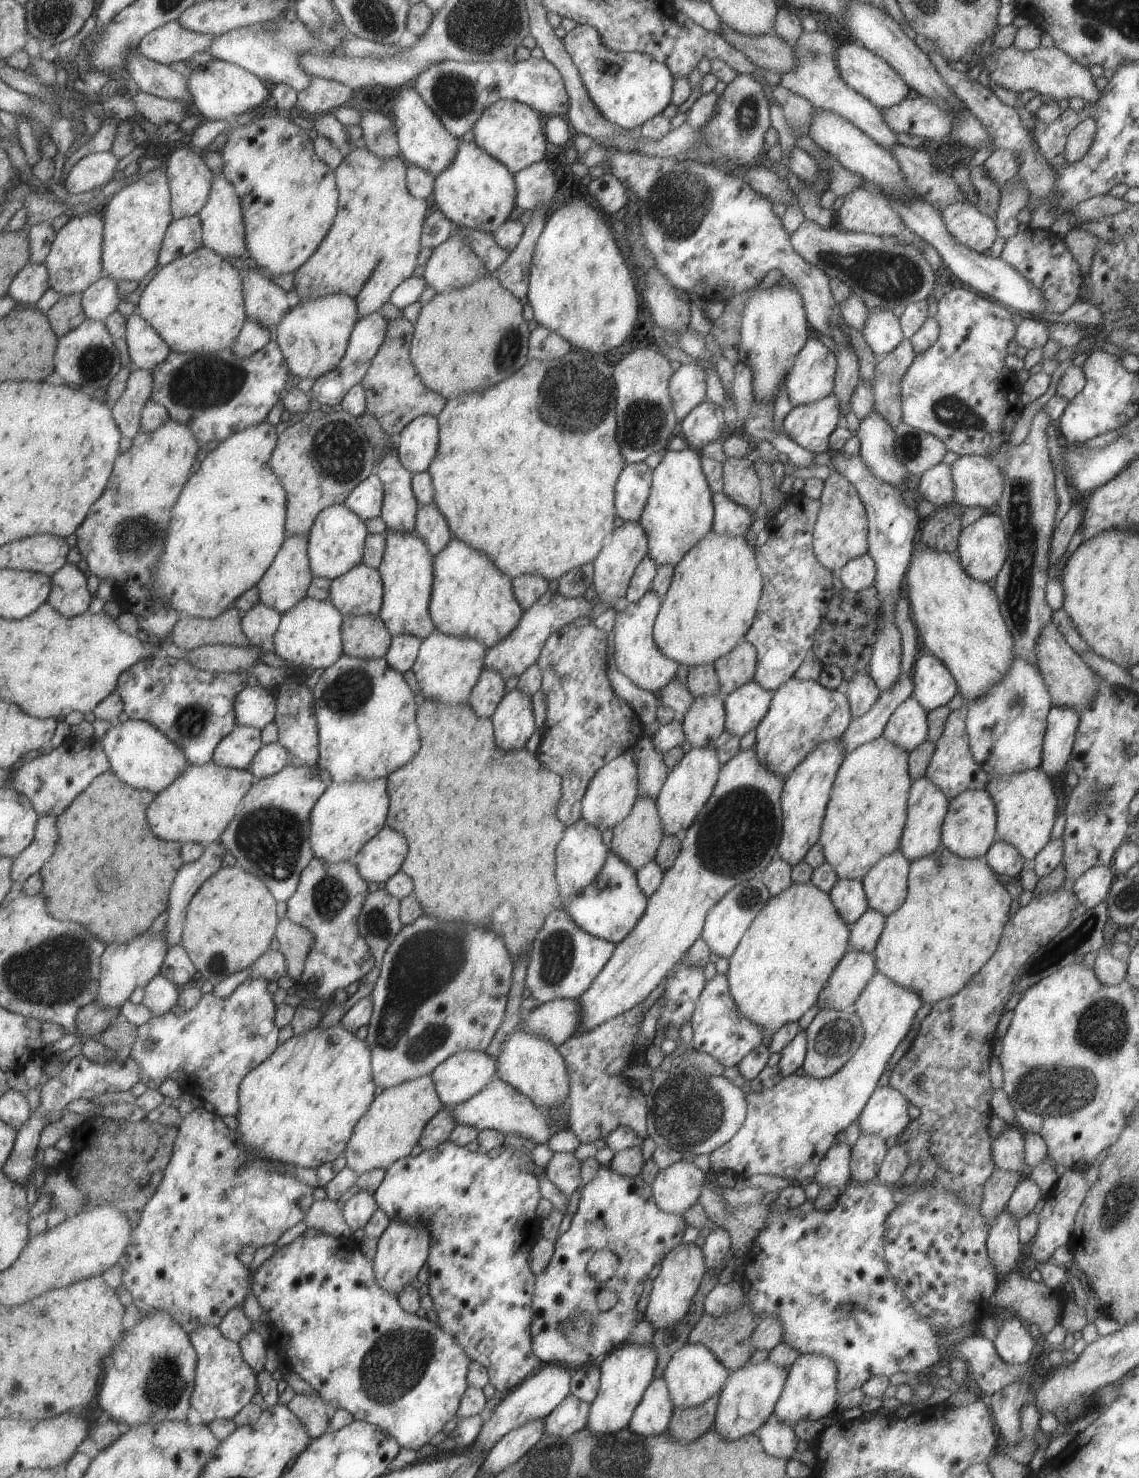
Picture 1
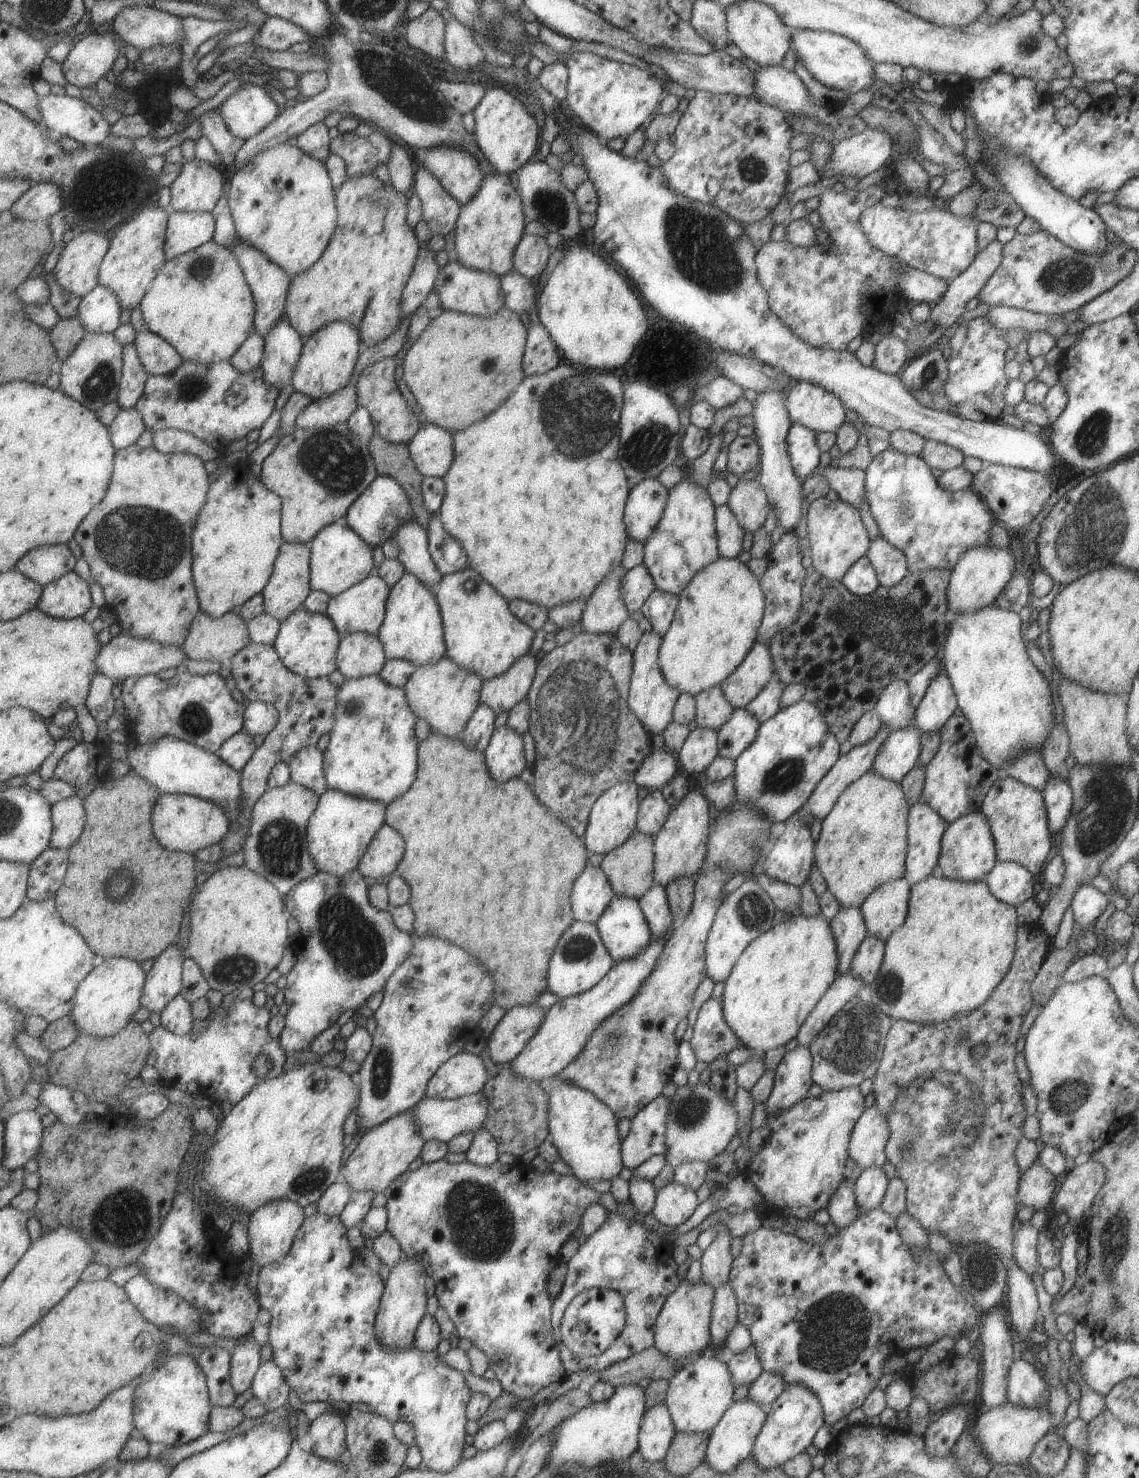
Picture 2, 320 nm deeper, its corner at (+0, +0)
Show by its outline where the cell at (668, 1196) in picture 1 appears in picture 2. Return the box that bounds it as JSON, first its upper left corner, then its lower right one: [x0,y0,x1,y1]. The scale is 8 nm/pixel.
[650,1181,697,1228]

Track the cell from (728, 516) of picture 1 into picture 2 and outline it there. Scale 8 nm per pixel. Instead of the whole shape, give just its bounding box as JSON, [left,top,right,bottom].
[714,504,745,559]

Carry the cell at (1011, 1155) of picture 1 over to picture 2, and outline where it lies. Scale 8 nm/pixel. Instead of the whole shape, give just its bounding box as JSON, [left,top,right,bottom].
[1016,1162,1055,1211]

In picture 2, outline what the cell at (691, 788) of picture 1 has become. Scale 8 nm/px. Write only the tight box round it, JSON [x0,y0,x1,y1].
[653,790,711,888]

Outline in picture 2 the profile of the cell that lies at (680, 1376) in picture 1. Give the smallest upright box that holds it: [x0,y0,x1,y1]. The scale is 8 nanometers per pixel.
[664,1354,734,1432]

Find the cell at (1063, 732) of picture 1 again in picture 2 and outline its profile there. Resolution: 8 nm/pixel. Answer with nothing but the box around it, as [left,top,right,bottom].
[1042,776,1072,842]

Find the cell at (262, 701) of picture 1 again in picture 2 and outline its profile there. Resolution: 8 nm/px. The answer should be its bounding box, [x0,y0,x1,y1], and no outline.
[245,701,280,736]

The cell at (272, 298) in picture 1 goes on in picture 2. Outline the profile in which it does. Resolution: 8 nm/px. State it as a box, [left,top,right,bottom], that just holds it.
[262,318,303,389]

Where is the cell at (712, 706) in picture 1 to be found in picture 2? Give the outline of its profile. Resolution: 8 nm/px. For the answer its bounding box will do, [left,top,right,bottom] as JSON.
[675,727,718,776]

